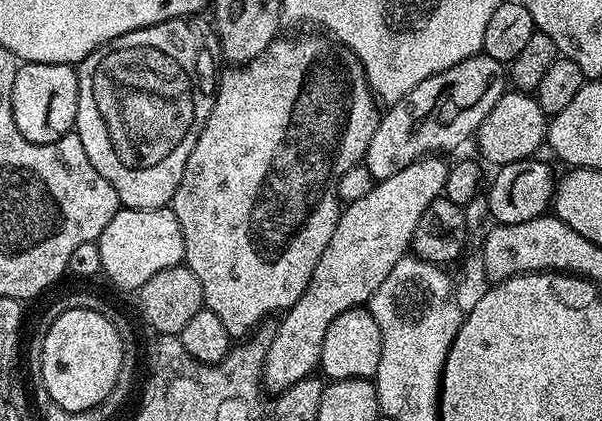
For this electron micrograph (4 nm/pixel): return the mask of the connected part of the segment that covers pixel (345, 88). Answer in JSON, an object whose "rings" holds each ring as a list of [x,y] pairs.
{"rings":[[[300,35],[297,39],[278,37],[258,57],[248,63],[233,66],[228,69],[232,71],[226,72],[225,75],[223,72],[219,76],[210,117],[194,149],[190,149],[182,181],[170,204],[170,209],[178,217],[178,225],[182,229],[184,263],[202,285],[204,307],[216,314],[218,321],[226,325],[229,336],[236,341],[251,335],[261,323],[272,317],[275,311],[287,311],[294,305],[294,301],[298,301],[298,297],[302,297],[314,273],[314,265],[318,265],[318,257],[322,257],[326,245],[330,245],[330,237],[334,237],[334,229],[340,220],[342,204],[336,198],[336,181],[342,173],[346,173],[346,169],[357,166],[363,160],[370,145],[370,137],[374,137],[374,129],[378,129],[380,124],[381,108],[372,88],[368,86],[364,66],[360,64],[356,54],[347,47],[337,46],[331,38],[320,35]]]}

